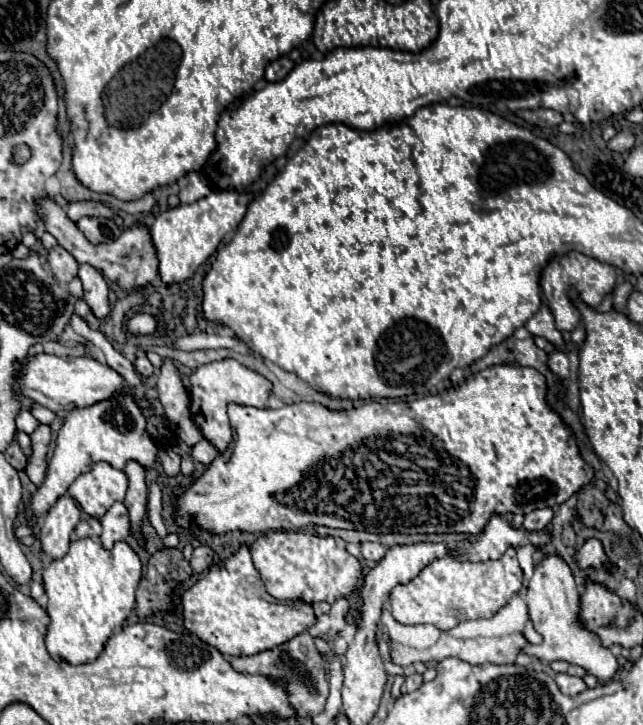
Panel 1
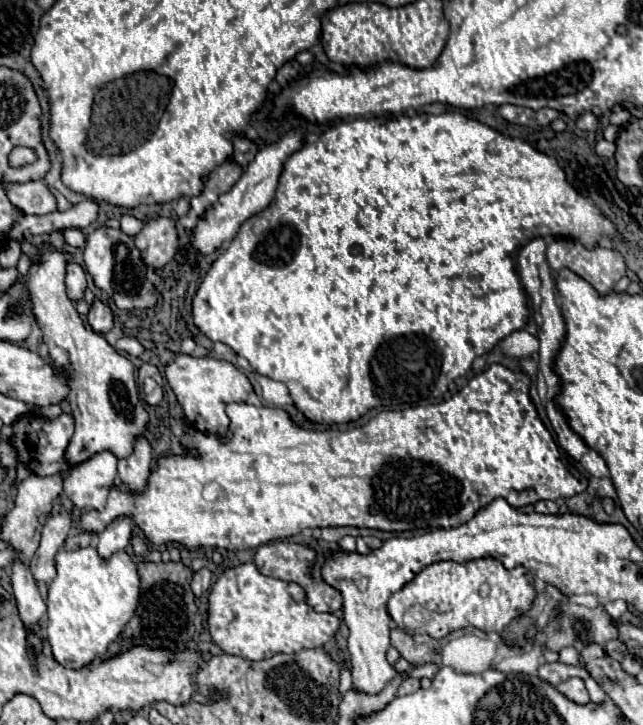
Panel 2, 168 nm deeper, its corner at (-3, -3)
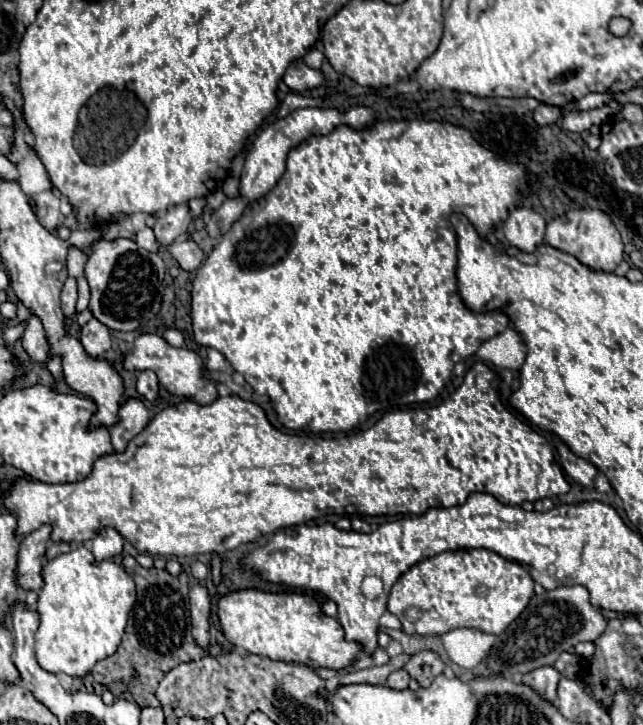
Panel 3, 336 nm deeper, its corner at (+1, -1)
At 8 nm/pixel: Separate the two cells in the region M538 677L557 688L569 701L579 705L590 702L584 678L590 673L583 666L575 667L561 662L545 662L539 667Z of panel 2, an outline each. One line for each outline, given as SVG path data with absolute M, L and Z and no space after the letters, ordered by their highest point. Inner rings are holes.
M545 662L539 667L538 677L556 687L561 681L566 681L571 677L587 678L590 673L583 666L575 667L561 662Z
M571 677L556 685L557 691L567 697L569 701L579 705L586 705L590 702L590 696L586 689L584 678Z

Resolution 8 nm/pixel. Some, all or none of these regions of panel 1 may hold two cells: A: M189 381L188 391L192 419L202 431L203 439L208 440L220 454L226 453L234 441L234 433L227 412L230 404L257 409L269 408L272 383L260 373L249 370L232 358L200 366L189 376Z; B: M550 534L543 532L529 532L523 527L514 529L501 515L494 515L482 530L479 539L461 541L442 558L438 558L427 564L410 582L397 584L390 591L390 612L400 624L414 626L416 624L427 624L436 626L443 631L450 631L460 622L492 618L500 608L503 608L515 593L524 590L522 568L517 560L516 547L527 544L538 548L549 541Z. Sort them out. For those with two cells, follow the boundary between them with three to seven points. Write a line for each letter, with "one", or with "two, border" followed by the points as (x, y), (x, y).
A: one
B: two, border (515, 549), (509, 546), (496, 559), (477, 561), (462, 559), (456, 553), (450, 551)

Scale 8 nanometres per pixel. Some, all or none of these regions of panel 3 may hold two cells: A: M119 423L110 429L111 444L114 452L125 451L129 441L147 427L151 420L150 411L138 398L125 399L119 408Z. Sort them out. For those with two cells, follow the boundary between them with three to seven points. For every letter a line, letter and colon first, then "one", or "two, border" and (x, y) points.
A: one

